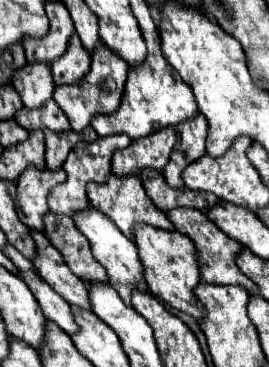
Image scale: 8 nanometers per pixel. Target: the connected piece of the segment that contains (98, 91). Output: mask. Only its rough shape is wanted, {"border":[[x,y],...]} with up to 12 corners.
{"border":[[104,43],[88,75],[54,89],[54,101],[82,133],[120,107],[128,69]]}

